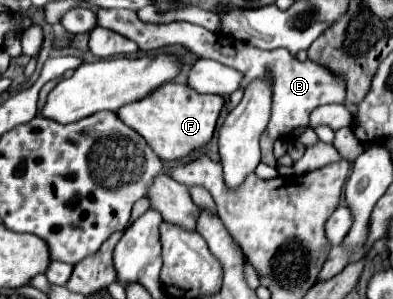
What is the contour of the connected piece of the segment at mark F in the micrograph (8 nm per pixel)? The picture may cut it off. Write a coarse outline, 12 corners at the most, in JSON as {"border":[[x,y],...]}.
{"border":[[160,85],[116,115],[162,161],[212,139],[224,99]]}

